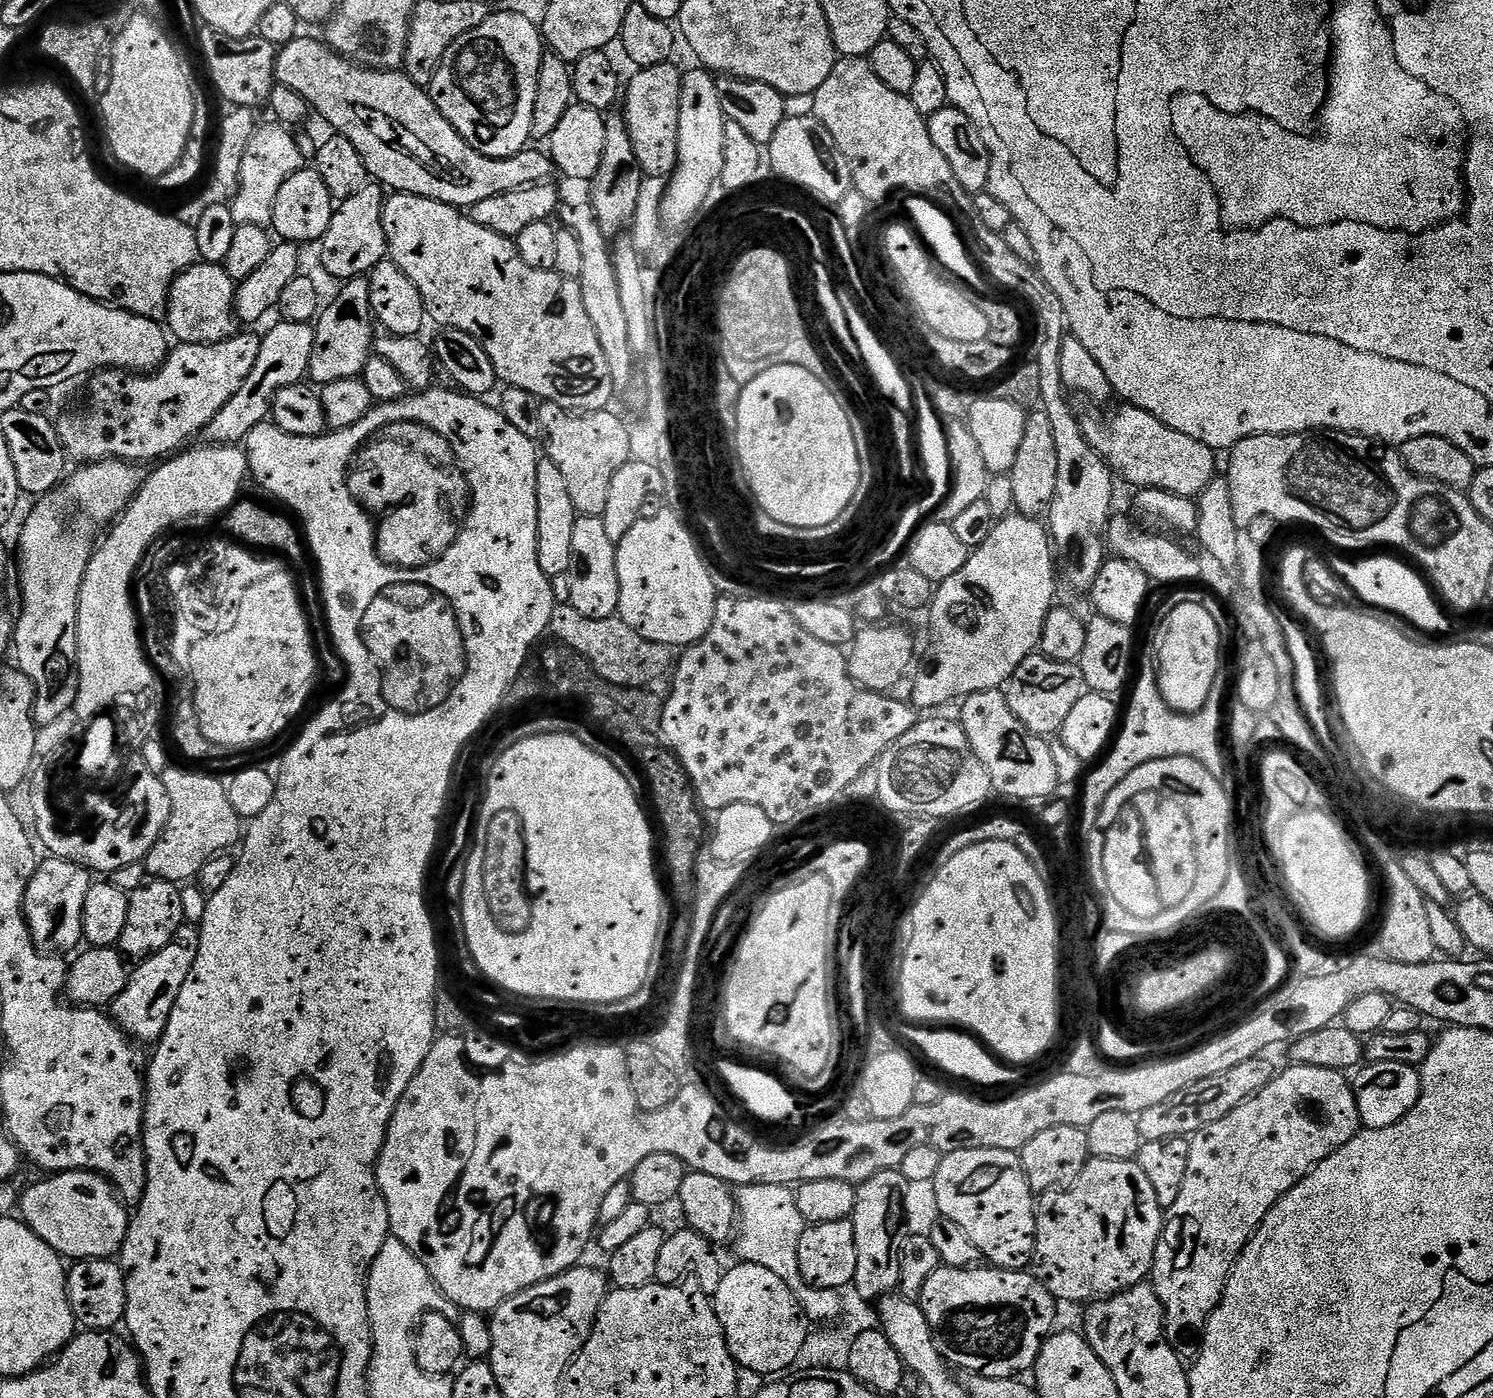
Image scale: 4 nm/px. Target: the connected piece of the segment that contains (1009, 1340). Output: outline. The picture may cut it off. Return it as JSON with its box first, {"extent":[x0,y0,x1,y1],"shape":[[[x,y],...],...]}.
{"extent":[918,1266,1058,1380],"shape":[[[941,1266],[922,1286],[918,1303],[940,1345],[941,1356],[949,1365],[957,1364],[973,1376],[1010,1380],[1024,1374],[1020,1372],[1027,1368],[1035,1369],[1045,1340],[1057,1327],[1058,1301],[1028,1270]]]}

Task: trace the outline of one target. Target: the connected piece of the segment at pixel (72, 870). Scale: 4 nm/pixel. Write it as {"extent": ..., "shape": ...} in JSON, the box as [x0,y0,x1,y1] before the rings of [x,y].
{"extent":[24,858,94,954],"shape":[[[44,858],[37,863],[34,878],[24,899],[24,917],[32,940],[41,952],[65,954],[84,939],[82,930],[82,906],[86,906],[86,894],[94,880],[87,868],[69,860]]]}

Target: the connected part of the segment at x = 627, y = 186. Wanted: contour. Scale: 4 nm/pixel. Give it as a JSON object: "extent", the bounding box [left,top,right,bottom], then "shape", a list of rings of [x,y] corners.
{"extent":[590,115,644,238],"shape":[[[609,115],[606,119],[606,147],[602,149],[602,163],[598,165],[598,174],[594,174],[590,181],[590,203],[599,225],[609,238],[619,237],[633,227],[644,179],[644,172],[638,166],[638,158],[634,154],[634,142],[628,133],[627,121],[623,115]]]}

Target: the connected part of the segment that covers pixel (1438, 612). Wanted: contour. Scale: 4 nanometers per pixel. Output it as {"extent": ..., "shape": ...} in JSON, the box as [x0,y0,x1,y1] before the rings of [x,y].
{"extent":[1348,554,1454,628],"shape":[[[1392,554],[1384,555],[1388,556],[1360,558],[1360,568],[1348,568],[1348,580],[1352,580],[1352,584],[1356,584],[1356,588],[1360,588],[1364,596],[1368,596],[1368,600],[1376,600],[1377,604],[1388,604],[1388,607],[1400,608],[1400,612],[1412,616],[1412,620],[1426,628],[1453,627],[1454,624],[1450,617],[1436,605],[1437,597],[1429,581],[1411,563],[1403,559],[1395,560],[1392,557],[1395,555]]]}

